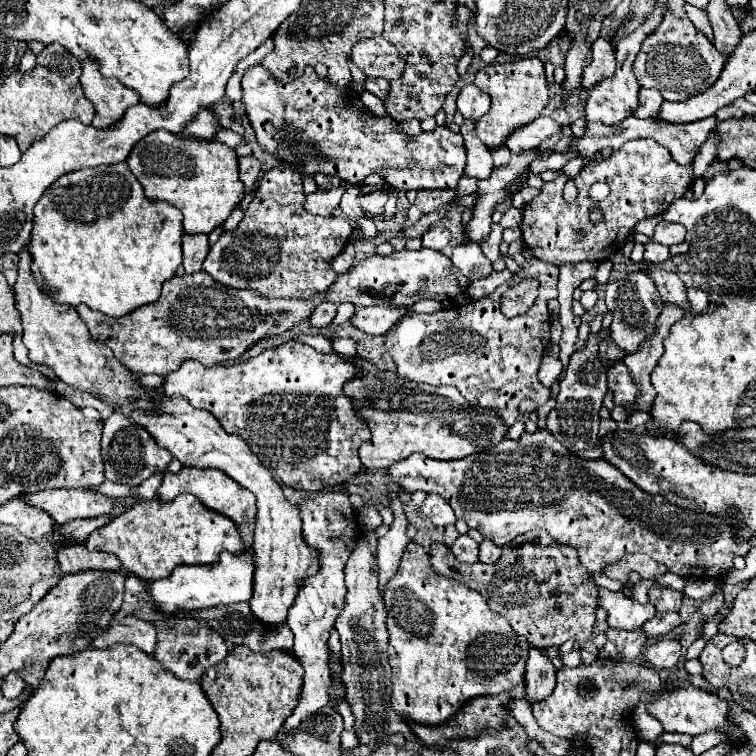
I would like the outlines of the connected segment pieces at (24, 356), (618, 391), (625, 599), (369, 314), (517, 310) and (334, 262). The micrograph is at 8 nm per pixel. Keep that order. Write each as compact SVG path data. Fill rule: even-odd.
M21 338L14 339L13 347L14 347L13 353L14 353L15 359L18 362L20 362L21 364L23 364L24 366L29 367L30 360L28 358L28 350L22 343L22 339ZM15 344L16 344L16 346L15 346Z
M623 360L615 362L609 370L607 370L607 380L609 380L609 390L615 394L615 404L633 404L635 396L637 396L637 388L629 376L627 366L623 364Z
M599 588L597 604L607 610L607 624L611 628L637 630L645 620L655 616L651 604L639 604L623 592L611 592L607 588Z
M369 306L357 308L351 322L367 334L385 334L399 318L411 312L411 306Z
M525 278L520 284L512 286L503 294L505 316L517 316L527 312L538 296L539 283L535 278Z
M347 244L341 254L337 254L335 258L329 260L329 266L333 268L335 274L345 274L345 272L351 270L353 262L355 262L355 250L353 250L351 244Z

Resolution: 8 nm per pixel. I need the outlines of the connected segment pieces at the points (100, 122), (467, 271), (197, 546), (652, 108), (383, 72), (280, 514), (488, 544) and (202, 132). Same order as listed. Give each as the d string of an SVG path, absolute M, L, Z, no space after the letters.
M87 58L81 62L83 74L79 78L87 100L95 106L93 126L103 128L115 124L129 106L139 102L137 92L125 88L119 80L107 80L99 72L99 64L95 58Z
M467 240L467 242L457 244L453 248L451 260L469 280L479 280L479 278L485 278L493 272L491 262L483 256L481 246L477 242Z
M181 494L171 502L147 500L135 504L125 514L97 528L85 540L89 550L101 550L121 560L123 568L145 582L171 576L179 564L217 564L223 550L231 554L245 552L239 528L223 514L209 510L193 494Z
M643 88L639 92L639 106L637 106L637 112L633 112L633 116L637 118L651 118L651 116L657 116L657 110L661 108L663 104L663 96L661 92L657 90L649 90L649 88Z
M385 38L359 40L351 50L351 58L365 72L365 76L393 80L403 72L403 62L397 56L397 50Z
M157 392L155 400L161 402L159 410L163 412L163 416L137 422L147 428L147 432L157 440L157 444L167 448L183 466L217 468L255 494L257 498L257 518L253 534L255 574L253 596L249 604L253 614L265 624L285 622L287 610L293 604L293 596L297 594L299 584L303 584L305 578L317 572L317 552L313 552L301 536L301 516L297 512L297 506L287 502L273 474L261 464L261 460L257 460L257 456L253 456L245 440L241 436L227 434L211 412L193 408L181 396L165 396Z
M483 538L483 542L479 544L479 560L483 564L495 564L499 556L501 556L501 548L491 538Z
M201 110L201 112L197 114L197 118L195 118L193 122L189 122L189 126L185 128L183 136L189 134L189 136L193 136L193 138L211 140L213 134L217 132L217 126L219 126L219 124L217 124L215 114L213 114L211 110Z

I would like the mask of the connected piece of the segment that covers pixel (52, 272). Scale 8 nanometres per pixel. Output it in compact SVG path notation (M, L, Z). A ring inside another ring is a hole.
M119 162L119 164L113 164L113 166L97 166L97 168L85 168L85 170L69 172L65 176L61 176L59 180L55 180L53 186L49 186L45 190L45 194L41 196L41 200L35 206L35 218L33 218L35 226L33 226L33 232L31 232L31 246L29 246L29 250L33 254L33 264L31 264L33 276L35 276L37 284L45 292L49 292L57 302L67 302L71 306L87 304L91 310L103 312L107 316L115 316L115 318L125 316L125 314L133 312L135 308L139 308L143 304L155 302L159 298L159 294L161 294L161 284L175 276L177 266L183 262L183 250L181 250L183 226L181 226L181 220L183 220L183 216L173 204L167 204L165 200L149 200L145 196L143 186L133 176L133 172L129 170L127 162Z

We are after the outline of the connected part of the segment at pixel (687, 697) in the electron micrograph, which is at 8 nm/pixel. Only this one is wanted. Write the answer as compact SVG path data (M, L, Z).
M681 686L677 688L677 692L671 692L661 700L653 700L653 696L645 696L643 702L649 704L649 712L653 712L653 716L661 720L665 732L683 732L689 736L697 736L707 730L721 730L727 736L727 742L745 740L745 732L741 730L741 726L737 726L729 718L729 710L731 710L729 702L719 698L715 692L707 692L703 688L693 688L693 686L687 688Z

